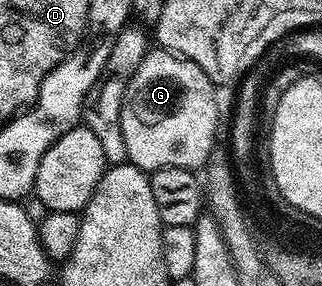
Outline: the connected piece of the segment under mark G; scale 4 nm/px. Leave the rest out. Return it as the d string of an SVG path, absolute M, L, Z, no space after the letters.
M154 47L139 62L127 94L123 98L121 125L123 142L127 142L128 163L152 174L161 168L187 168L201 170L209 163L209 155L215 150L217 142L217 100L213 97L215 85L208 74L199 70L195 62L176 52L166 52L164 48Z

